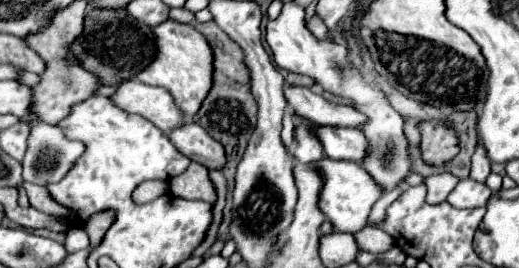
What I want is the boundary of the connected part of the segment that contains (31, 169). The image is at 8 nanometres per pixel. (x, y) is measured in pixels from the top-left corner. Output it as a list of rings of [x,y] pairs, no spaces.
[[[32,122],[32,134],[28,138],[28,150],[24,156],[24,182],[48,184],[66,176],[70,166],[84,152],[84,144],[66,140],[60,128]]]

